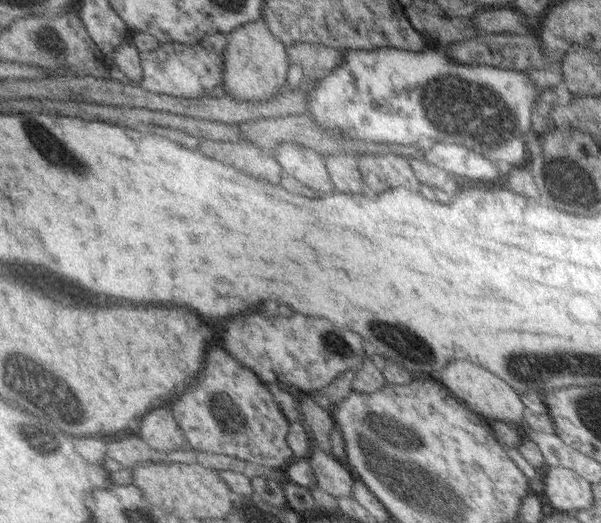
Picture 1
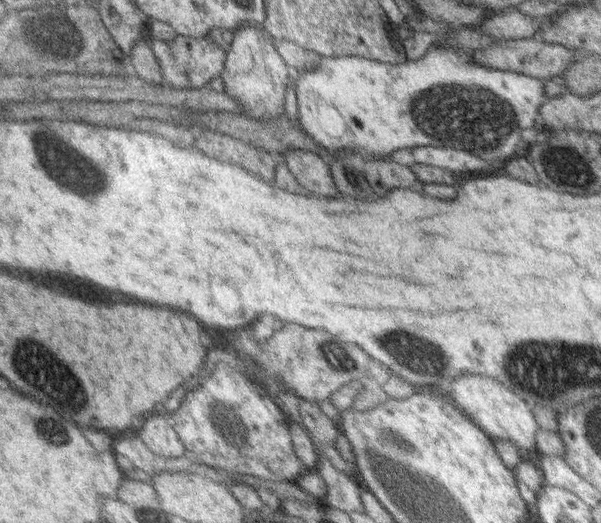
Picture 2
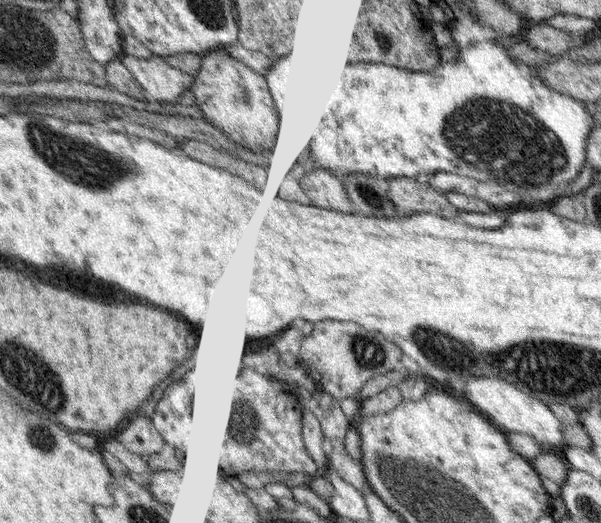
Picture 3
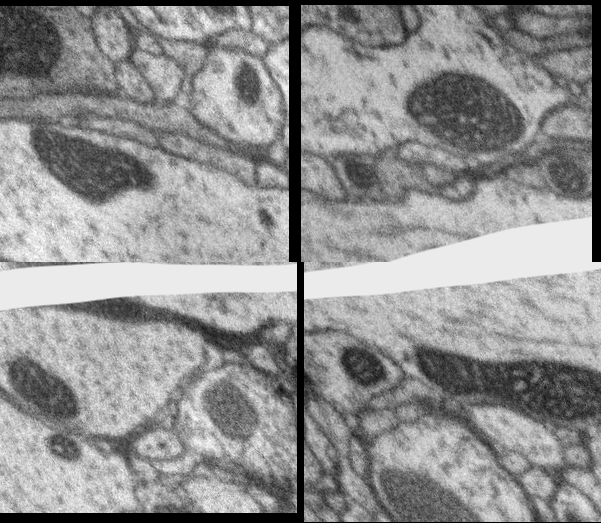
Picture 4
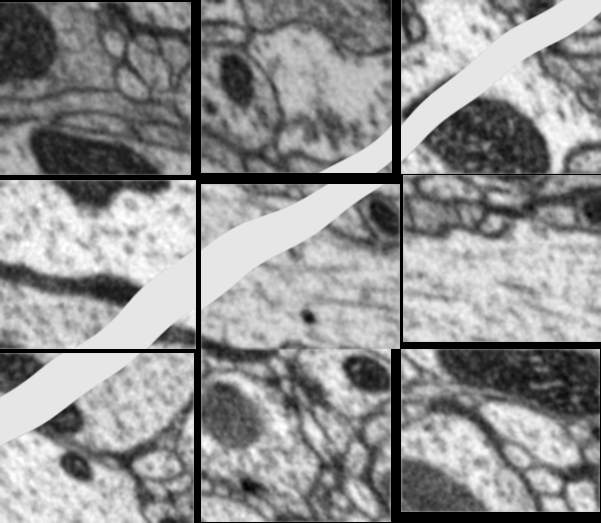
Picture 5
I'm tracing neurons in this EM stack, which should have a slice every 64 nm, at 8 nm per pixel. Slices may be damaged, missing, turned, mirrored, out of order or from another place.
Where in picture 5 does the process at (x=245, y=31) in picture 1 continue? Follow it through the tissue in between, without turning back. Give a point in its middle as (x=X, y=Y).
(x=224, y=92)

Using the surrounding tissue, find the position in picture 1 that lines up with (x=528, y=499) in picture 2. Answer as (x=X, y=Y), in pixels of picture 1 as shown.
(x=533, y=480)

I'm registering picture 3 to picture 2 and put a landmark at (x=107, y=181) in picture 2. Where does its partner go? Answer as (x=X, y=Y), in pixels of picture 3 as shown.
(x=100, y=167)

